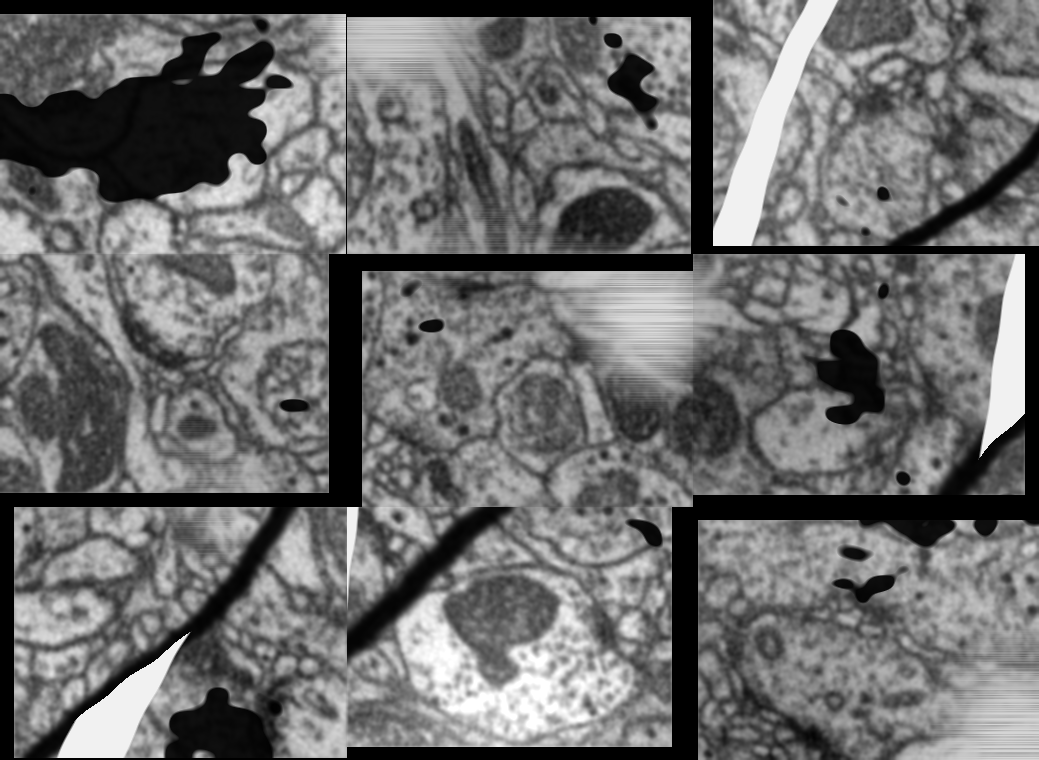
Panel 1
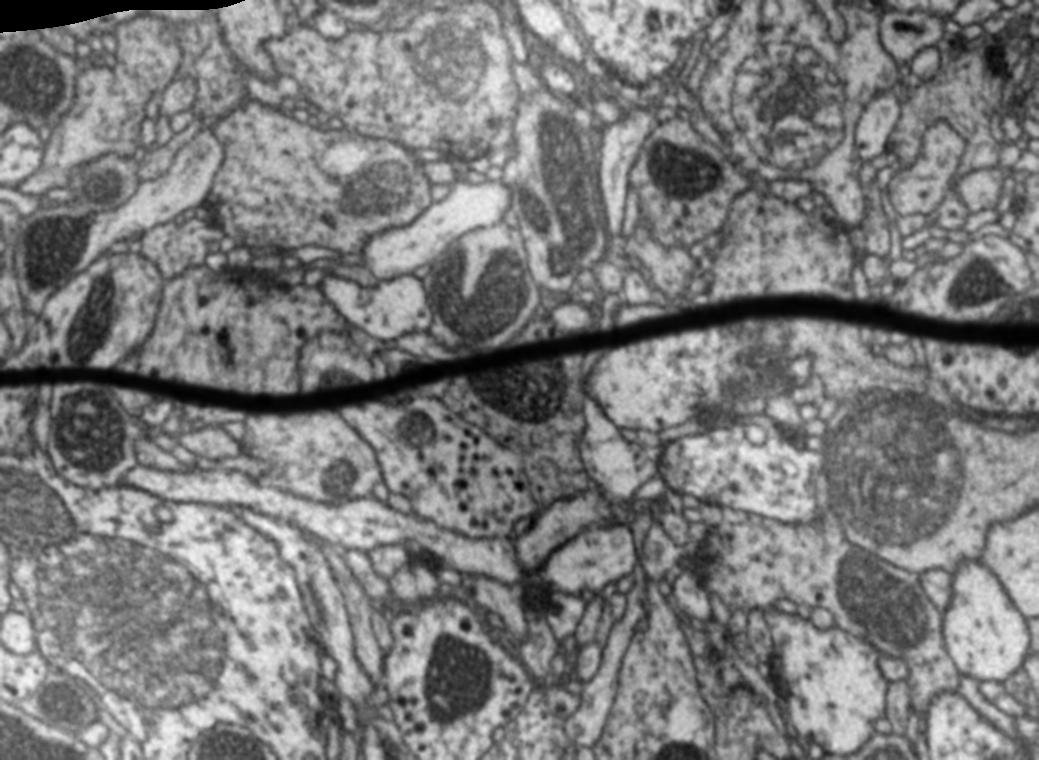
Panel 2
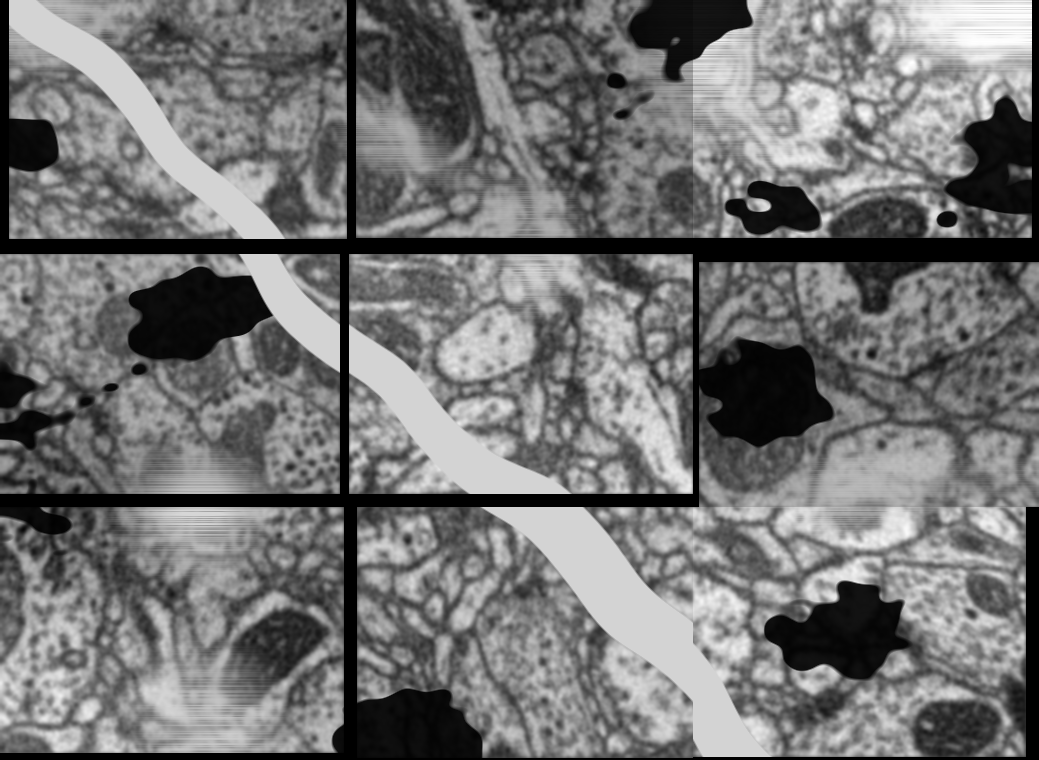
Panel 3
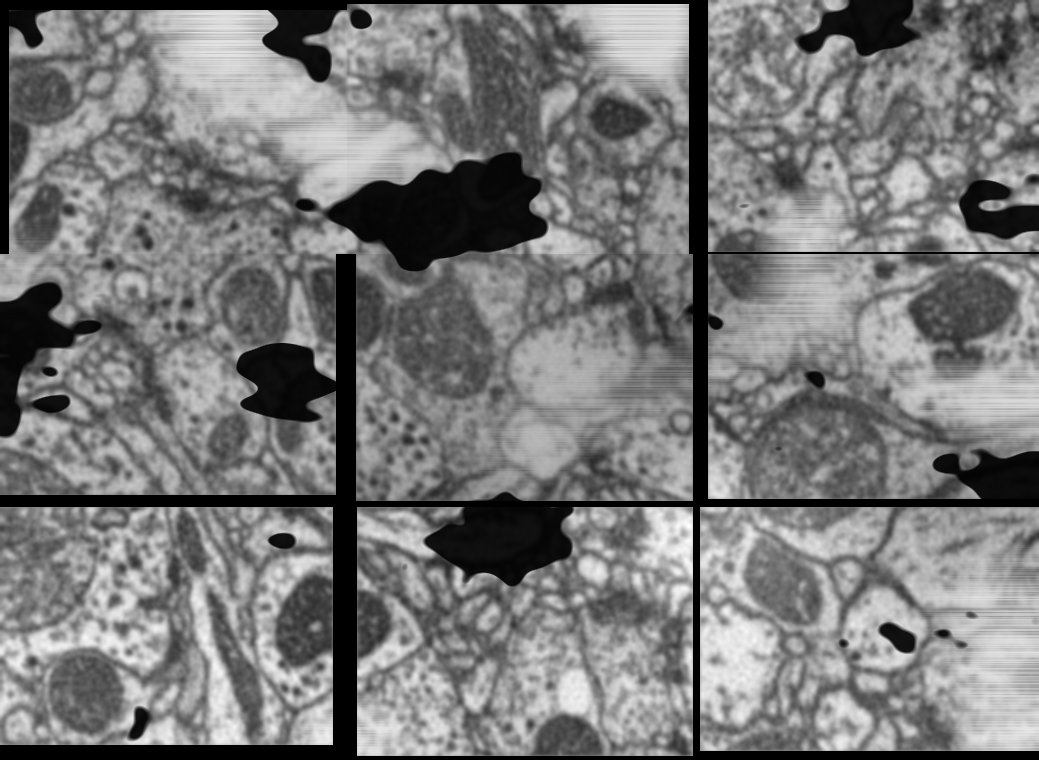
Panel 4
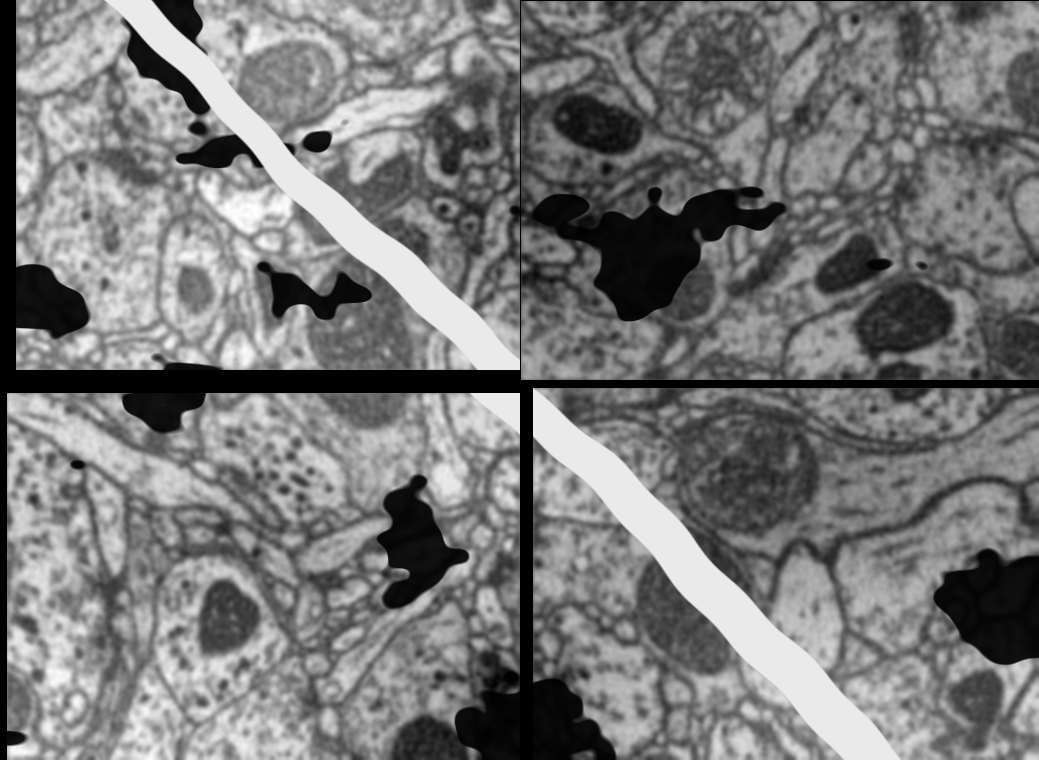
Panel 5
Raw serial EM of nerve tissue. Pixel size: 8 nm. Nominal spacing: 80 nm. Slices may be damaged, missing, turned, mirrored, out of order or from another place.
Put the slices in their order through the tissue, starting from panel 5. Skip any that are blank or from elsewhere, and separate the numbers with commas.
5, 2, 4, 1, 3

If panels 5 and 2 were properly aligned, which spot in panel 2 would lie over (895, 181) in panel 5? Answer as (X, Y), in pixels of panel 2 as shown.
(1002, 199)

